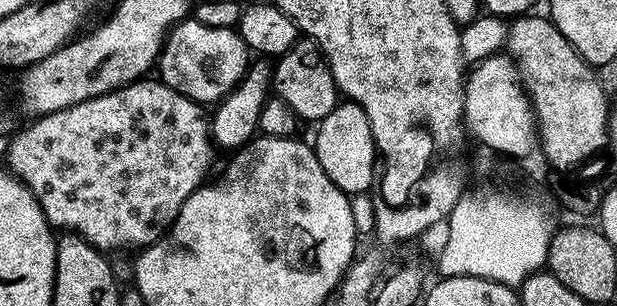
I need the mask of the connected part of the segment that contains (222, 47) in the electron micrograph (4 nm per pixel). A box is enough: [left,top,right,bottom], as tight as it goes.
[158,19,250,103]

